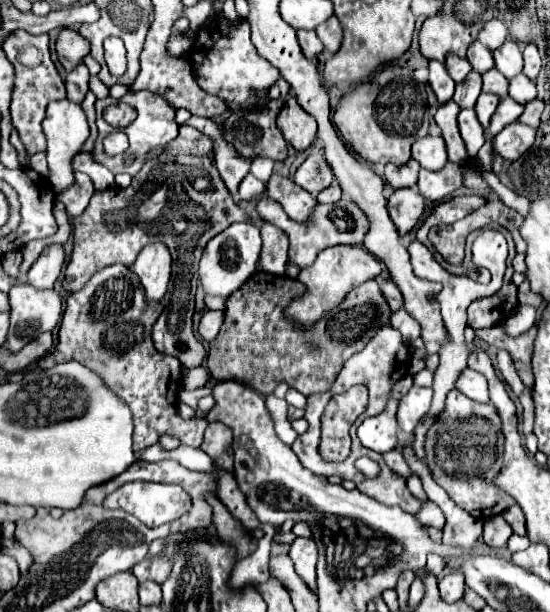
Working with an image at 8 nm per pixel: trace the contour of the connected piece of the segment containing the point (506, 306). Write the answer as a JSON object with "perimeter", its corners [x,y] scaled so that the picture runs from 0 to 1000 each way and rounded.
{"perimeter":[[[924,435],[924,444],[916,451],[916,467],[909,471],[909,477],[887,487],[869,487],[851,500],[851,529],[865,539],[916,526],[927,516],[927,510],[935,510],[935,503],[942,500],[938,480],[942,471],[938,464],[931,464],[931,435]]]}

